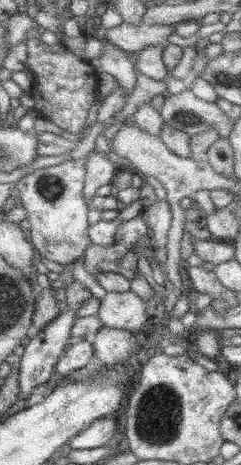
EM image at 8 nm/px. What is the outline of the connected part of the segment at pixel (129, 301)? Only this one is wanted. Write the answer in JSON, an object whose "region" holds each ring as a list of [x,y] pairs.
{"region":[[[132,291],[107,292],[96,315],[104,327],[136,332],[149,328],[151,310]]]}

